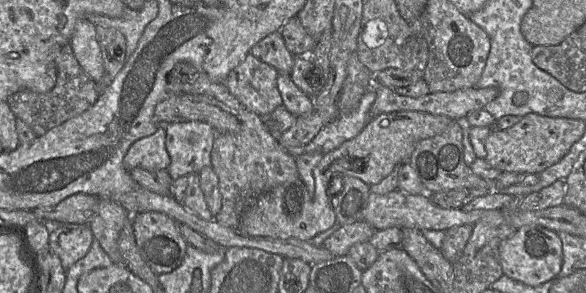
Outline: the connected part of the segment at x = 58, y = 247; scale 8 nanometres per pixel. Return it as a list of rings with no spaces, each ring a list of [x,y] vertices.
[[[50,224],[49,248],[60,258],[65,271],[91,248],[93,232],[86,224]]]

